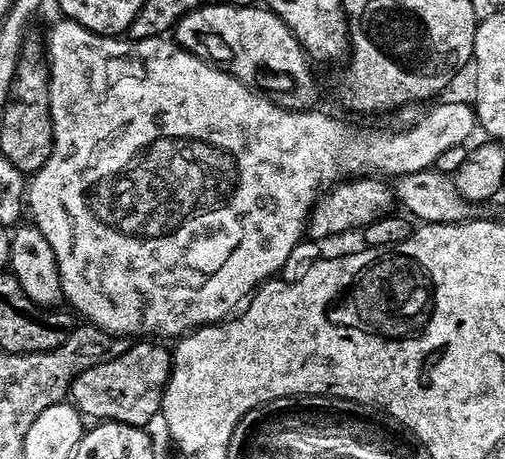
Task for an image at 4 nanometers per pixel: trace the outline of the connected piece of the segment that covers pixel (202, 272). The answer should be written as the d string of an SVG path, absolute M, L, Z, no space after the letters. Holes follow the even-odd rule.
M61 21L44 38L44 53L50 68L50 115L54 125L54 147L49 160L29 179L25 201L28 203L29 217L30 214L34 217L31 218L33 225L44 232L48 244L52 244L52 252L56 252L63 299L67 303L70 301L69 305L79 315L82 313L89 325L97 326L111 336L131 340L158 336L154 334L181 336L200 326L217 324L231 317L263 282L273 279L282 271L292 248L303 241L307 233L310 210L319 194L351 176L362 176L367 172L401 176L429 170L436 156L440 156L447 148L469 143L470 133L476 130L474 108L469 101L435 101L435 106L427 114L423 113L418 121L398 128L402 130L357 130L330 114L321 114L318 108L285 110L273 98L259 94L250 85L234 78L214 63L197 58L169 37L145 38L136 42L122 36L94 34L78 22ZM170 218L186 219L176 223L170 230Z

